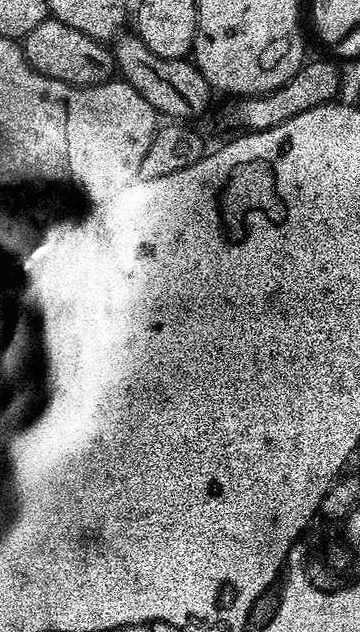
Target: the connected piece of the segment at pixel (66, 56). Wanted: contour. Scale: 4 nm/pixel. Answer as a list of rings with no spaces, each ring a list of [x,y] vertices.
[[[47,17],[28,33],[24,40],[26,59],[42,75],[51,75],[65,83],[93,85],[108,83],[115,78],[116,60],[114,52],[105,42],[94,39],[80,29],[69,27],[59,19]]]

